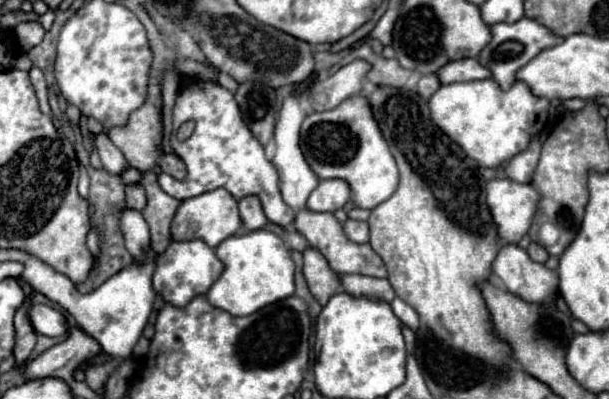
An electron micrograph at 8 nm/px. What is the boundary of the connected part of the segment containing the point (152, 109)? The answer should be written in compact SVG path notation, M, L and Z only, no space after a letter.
M150 81L148 85L148 95L142 107L138 107L136 111L130 113L126 125L122 127L112 127L108 131L108 137L112 139L112 143L122 151L122 155L126 157L128 165L140 171L148 171L156 165L158 159L158 147L160 147L160 139L162 139L162 123L160 123L160 111L162 111L162 97L160 97L160 85L156 81Z

